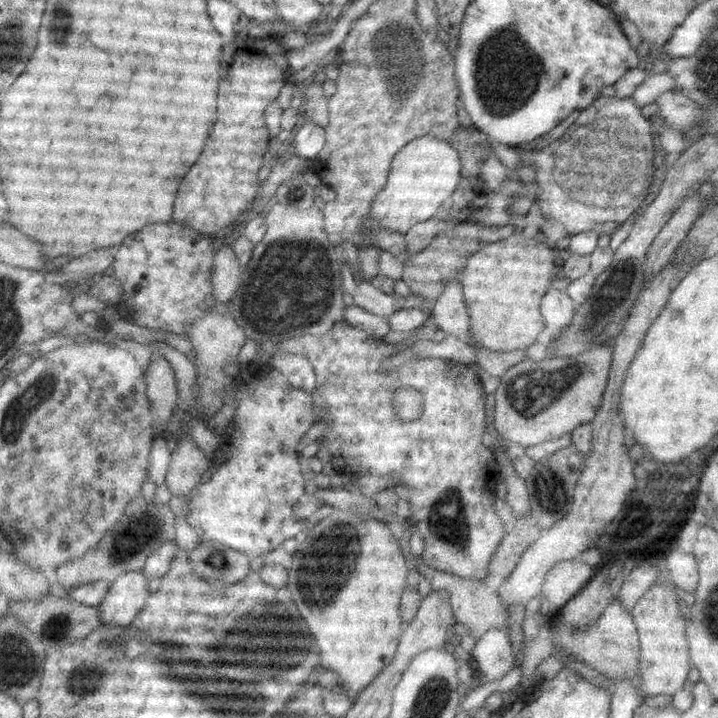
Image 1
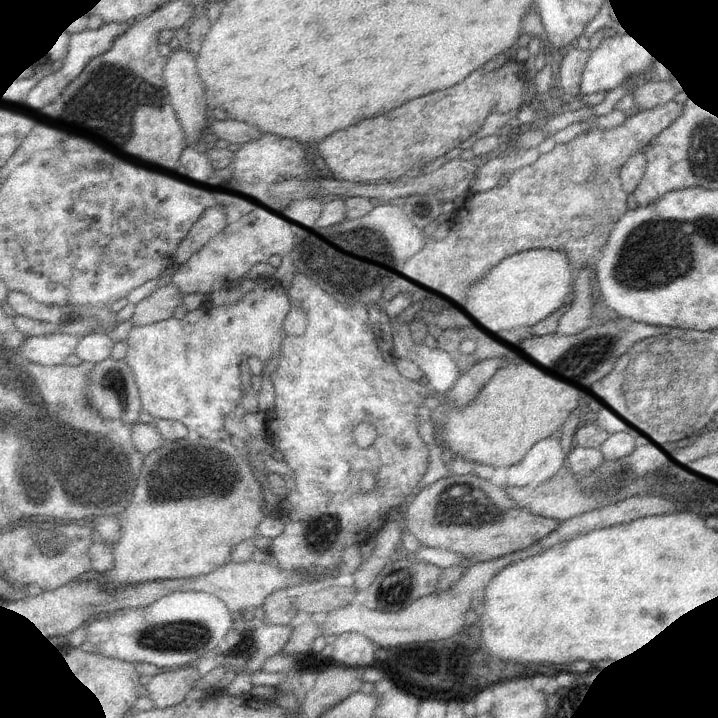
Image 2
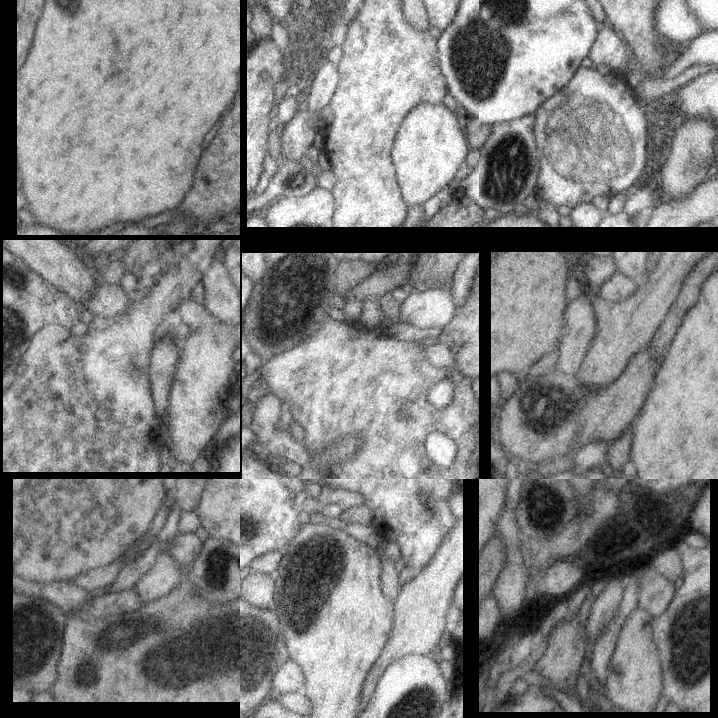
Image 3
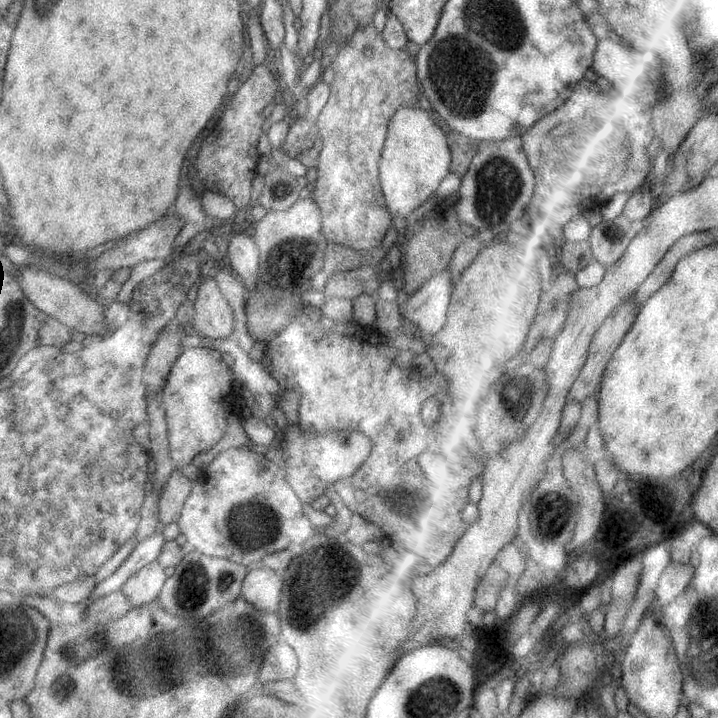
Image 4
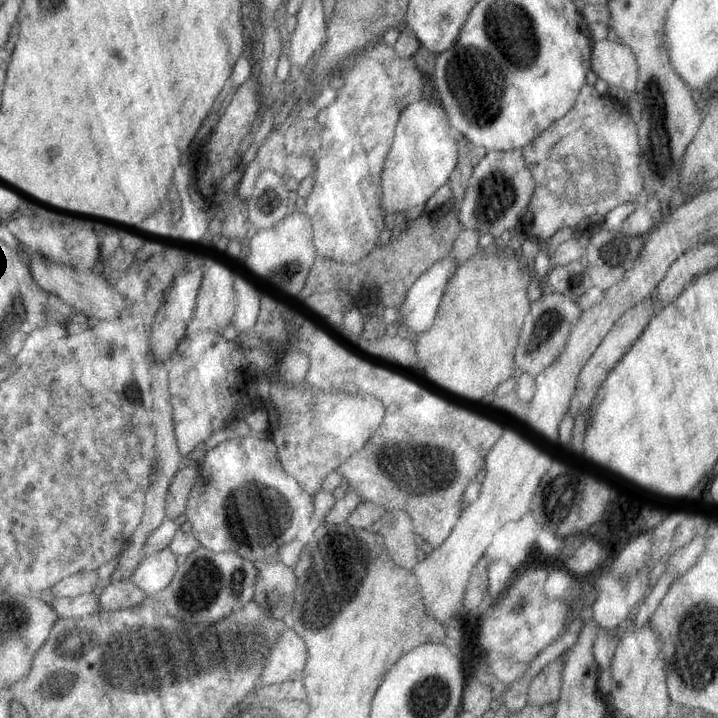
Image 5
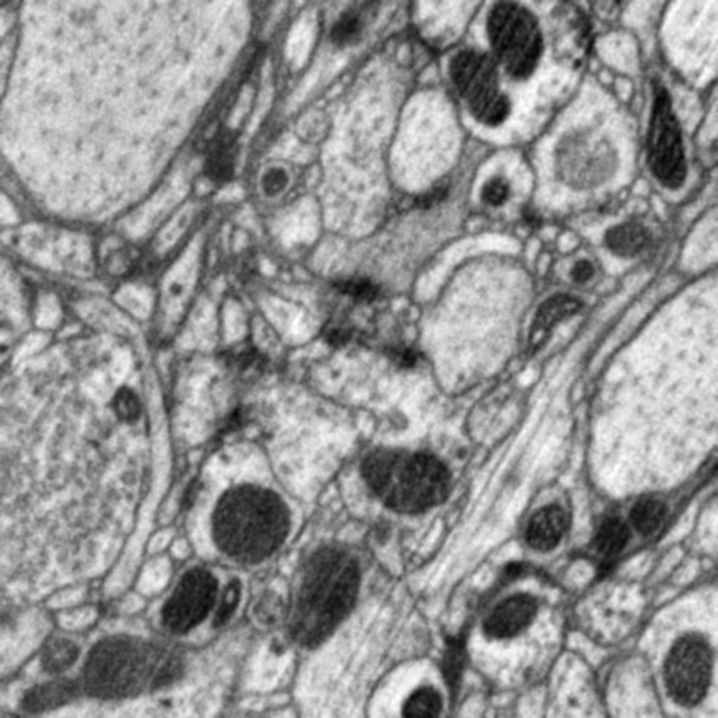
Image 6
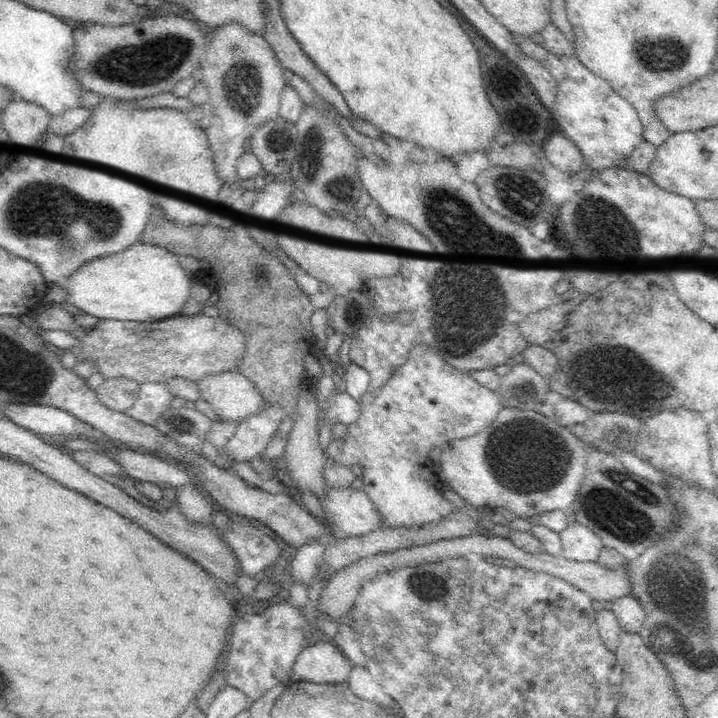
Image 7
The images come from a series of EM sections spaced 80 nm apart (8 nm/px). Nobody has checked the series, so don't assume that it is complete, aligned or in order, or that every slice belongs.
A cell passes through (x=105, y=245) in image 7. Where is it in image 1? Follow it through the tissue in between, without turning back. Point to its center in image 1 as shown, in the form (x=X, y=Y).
(x=537, y=49)

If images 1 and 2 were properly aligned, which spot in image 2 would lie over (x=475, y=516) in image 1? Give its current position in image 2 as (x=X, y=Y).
(x=336, y=552)

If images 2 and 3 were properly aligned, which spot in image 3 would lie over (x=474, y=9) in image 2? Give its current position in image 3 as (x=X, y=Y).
(x=194, y=37)

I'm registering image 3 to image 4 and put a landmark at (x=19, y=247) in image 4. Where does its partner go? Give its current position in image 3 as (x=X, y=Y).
(x=33, y=217)

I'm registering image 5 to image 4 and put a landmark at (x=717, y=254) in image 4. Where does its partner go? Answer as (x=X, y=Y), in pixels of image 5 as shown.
(x=717, y=275)

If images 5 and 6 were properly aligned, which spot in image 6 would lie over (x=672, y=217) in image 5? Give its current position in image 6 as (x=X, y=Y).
(x=677, y=207)

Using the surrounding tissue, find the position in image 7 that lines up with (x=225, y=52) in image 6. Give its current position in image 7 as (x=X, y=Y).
(x=47, y=488)

